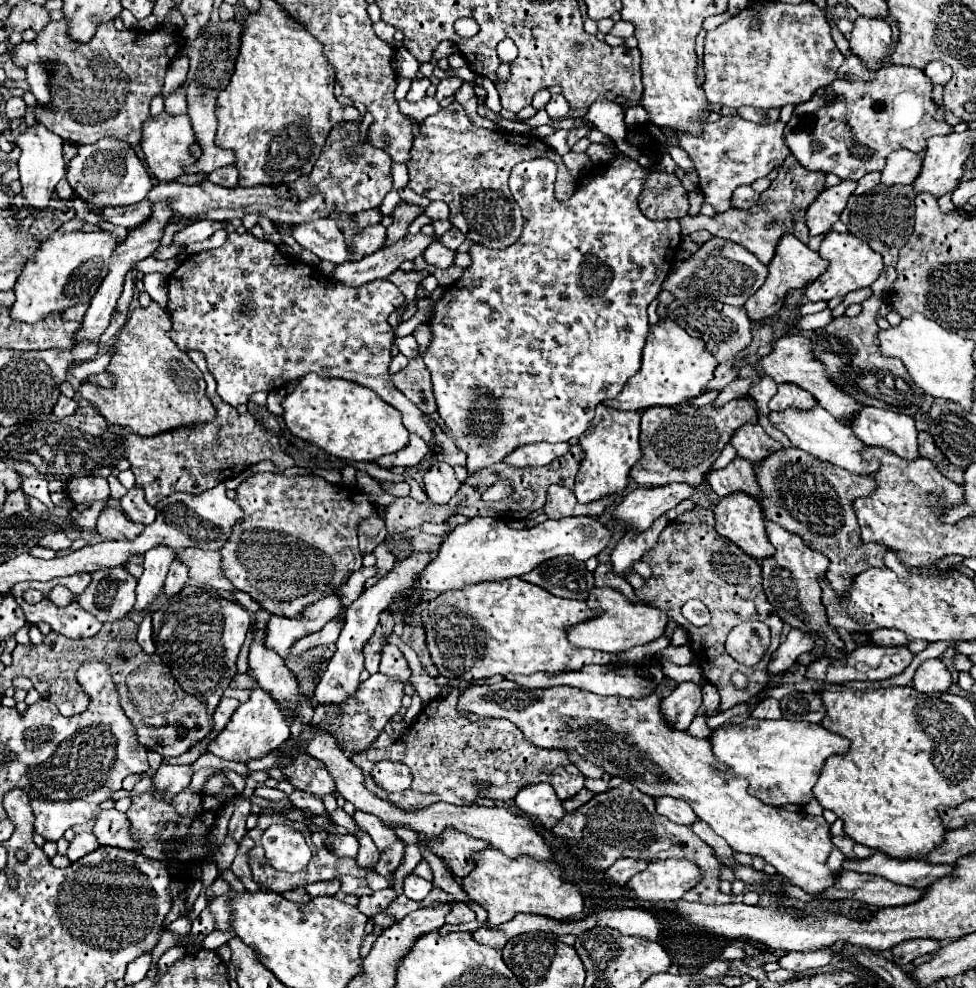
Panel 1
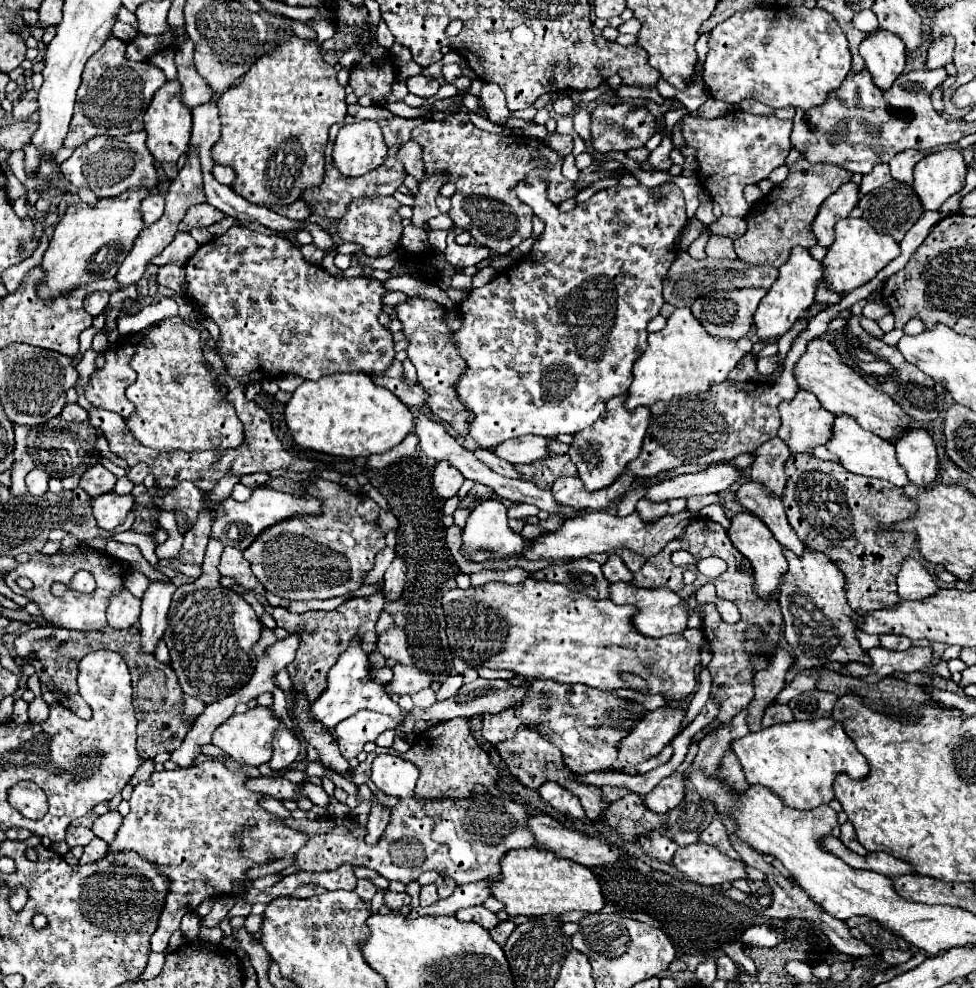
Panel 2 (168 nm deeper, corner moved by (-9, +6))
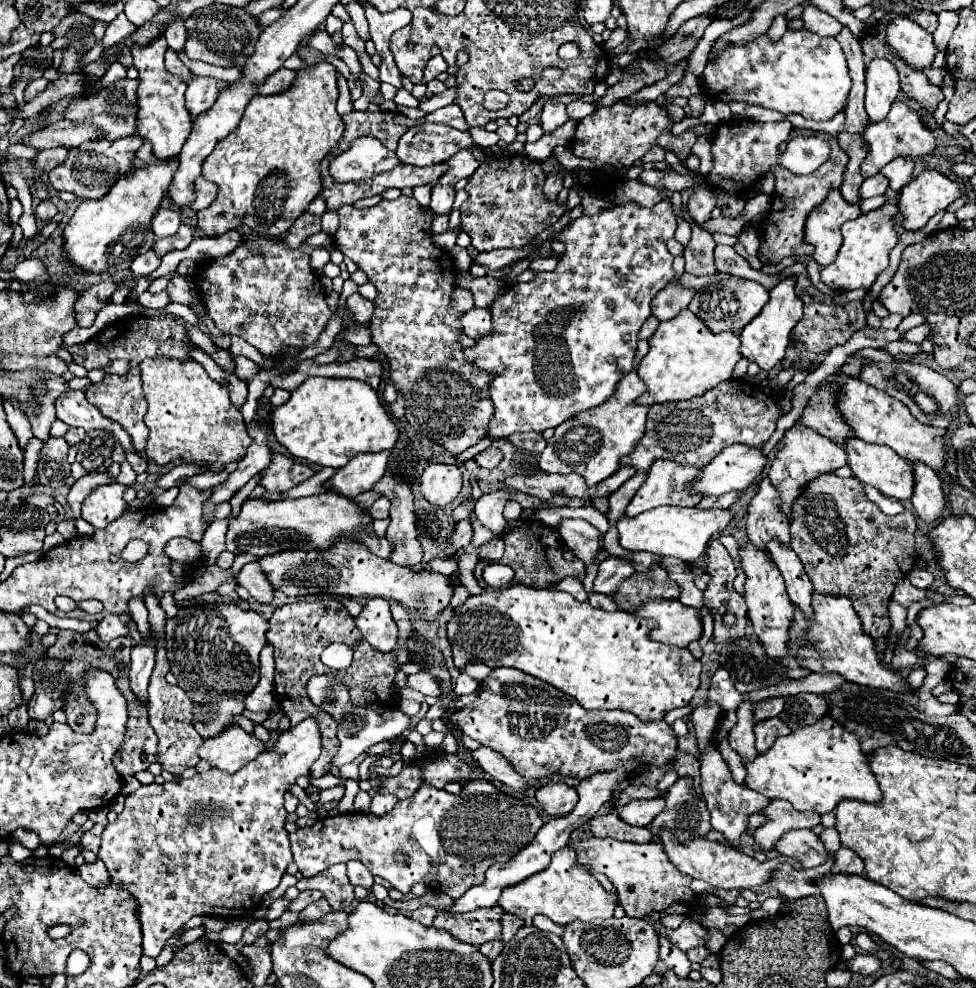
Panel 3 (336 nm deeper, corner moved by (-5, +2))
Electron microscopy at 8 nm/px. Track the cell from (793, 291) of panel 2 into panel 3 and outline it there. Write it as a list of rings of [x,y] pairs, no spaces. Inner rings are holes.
[[[787,277],[785,281],[781,281],[777,287],[771,289],[769,293],[769,301],[763,307],[763,311],[759,313],[759,317],[755,317],[743,331],[741,331],[741,355],[753,363],[757,363],[763,371],[771,371],[777,363],[783,361],[785,355],[785,347],[789,343],[789,335],[793,331],[793,327],[797,325],[797,321],[803,317],[803,301],[795,295],[795,279]]]

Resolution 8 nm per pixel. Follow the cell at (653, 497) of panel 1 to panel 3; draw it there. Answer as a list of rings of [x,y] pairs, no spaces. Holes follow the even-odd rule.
[[[737,443],[735,447],[727,447],[727,451],[721,451],[709,465],[703,467],[703,475],[693,483],[693,489],[701,491],[703,495],[723,495],[729,491],[743,491],[761,475],[765,465],[767,455],[761,449],[743,447],[743,443]]]

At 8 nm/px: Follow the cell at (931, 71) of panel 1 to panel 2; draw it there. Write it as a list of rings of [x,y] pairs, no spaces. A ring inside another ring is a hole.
[[[945,35],[943,39],[935,41],[929,47],[929,55],[927,55],[927,69],[937,69],[937,67],[945,67],[947,63],[953,61],[953,51],[955,51],[955,39],[951,35]]]

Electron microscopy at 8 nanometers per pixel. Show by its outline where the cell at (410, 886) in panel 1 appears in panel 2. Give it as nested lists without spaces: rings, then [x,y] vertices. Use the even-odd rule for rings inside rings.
[[[433,883],[423,885],[423,887],[421,887],[421,905],[425,907],[425,905],[431,905],[431,903],[435,903],[435,901],[437,901],[437,887],[435,887]]]

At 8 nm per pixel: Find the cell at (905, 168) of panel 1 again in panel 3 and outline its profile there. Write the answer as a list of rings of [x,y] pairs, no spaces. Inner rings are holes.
[[[899,157],[893,159],[891,163],[887,163],[881,173],[891,181],[891,189],[899,191],[901,187],[905,187],[911,181],[913,175],[913,159],[911,157]]]

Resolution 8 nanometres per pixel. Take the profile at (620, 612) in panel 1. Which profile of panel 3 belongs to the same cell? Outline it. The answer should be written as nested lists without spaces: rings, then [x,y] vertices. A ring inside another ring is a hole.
[[[653,599],[641,605],[635,615],[649,617],[659,623],[659,627],[651,631],[651,639],[655,641],[663,641],[685,649],[691,641],[699,641],[703,635],[697,609],[687,607],[681,601]]]

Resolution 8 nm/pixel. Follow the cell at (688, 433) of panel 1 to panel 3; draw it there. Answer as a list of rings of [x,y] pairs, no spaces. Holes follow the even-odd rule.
[[[725,381],[707,395],[691,399],[691,401],[679,401],[679,403],[663,403],[663,405],[653,405],[647,415],[647,425],[645,425],[645,435],[639,439],[635,445],[635,451],[625,459],[625,463],[633,465],[637,471],[647,471],[655,459],[673,459],[681,465],[693,465],[693,467],[705,467],[711,463],[713,457],[717,457],[725,447],[733,443],[745,443],[751,447],[763,447],[767,439],[775,431],[775,423],[779,421],[779,403],[765,395],[757,385],[745,383],[745,381]]]

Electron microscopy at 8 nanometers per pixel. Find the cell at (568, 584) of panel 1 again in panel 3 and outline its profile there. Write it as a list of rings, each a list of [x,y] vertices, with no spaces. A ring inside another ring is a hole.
[[[591,593],[591,597],[587,599],[593,607],[599,607],[599,609],[605,609],[605,611],[615,611],[617,605],[613,603],[613,599],[609,595],[601,595],[601,593]]]

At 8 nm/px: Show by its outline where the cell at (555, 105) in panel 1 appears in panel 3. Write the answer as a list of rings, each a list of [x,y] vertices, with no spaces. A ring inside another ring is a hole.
[[[547,101],[541,111],[541,127],[543,133],[553,133],[557,127],[561,127],[567,121],[565,105],[561,101]]]

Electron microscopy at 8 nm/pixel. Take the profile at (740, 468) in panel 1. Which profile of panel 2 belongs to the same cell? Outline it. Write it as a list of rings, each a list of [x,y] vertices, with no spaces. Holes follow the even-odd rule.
[[[745,479],[745,483],[741,483],[741,487],[737,489],[737,501],[747,511],[759,515],[783,547],[791,549],[793,553],[803,553],[805,545],[789,527],[781,499],[771,499],[771,495],[767,495],[767,491],[759,487],[759,483],[755,483],[753,479]]]

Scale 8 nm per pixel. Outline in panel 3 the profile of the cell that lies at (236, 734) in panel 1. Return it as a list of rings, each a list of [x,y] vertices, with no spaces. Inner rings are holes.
[[[239,725],[227,727],[219,737],[205,739],[199,747],[199,759],[207,761],[213,769],[235,773],[243,765],[261,755],[265,745],[255,737],[245,733]]]

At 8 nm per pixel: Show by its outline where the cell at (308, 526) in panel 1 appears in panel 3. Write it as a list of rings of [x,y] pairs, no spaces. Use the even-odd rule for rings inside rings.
[[[339,539],[329,551],[285,551],[277,555],[267,555],[259,559],[263,571],[271,585],[285,593],[287,597],[307,597],[319,593],[331,593],[351,599],[363,597],[383,597],[395,599],[403,607],[415,613],[421,621],[435,621],[439,613],[449,605],[453,597],[453,585],[449,587],[449,577],[429,571],[413,573],[409,567],[399,567],[387,559],[379,559],[367,551],[359,541]]]

